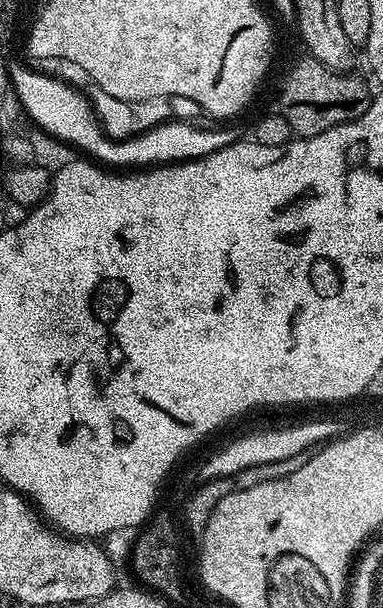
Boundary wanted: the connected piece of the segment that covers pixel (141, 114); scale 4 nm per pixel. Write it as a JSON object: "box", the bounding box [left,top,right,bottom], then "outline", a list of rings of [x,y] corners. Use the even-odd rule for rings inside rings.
{"box":[30,57,203,140],"outline":[[[36,57],[31,60],[30,65],[31,68],[37,69],[41,73],[47,73],[52,77],[57,77],[58,80],[64,81],[72,87],[84,89],[84,86],[87,85],[89,89],[88,91],[86,90],[86,93],[95,111],[95,116],[98,118],[103,132],[114,140],[126,140],[130,137],[138,136],[154,128],[155,125],[171,120],[174,116],[184,121],[194,121],[198,119],[196,117],[201,118],[203,116],[200,103],[193,102],[192,99],[187,99],[184,96],[174,96],[172,98],[154,96],[152,99],[142,101],[118,99],[114,95],[109,95],[99,85],[91,84],[88,73],[78,63],[74,63],[70,59]]]}

